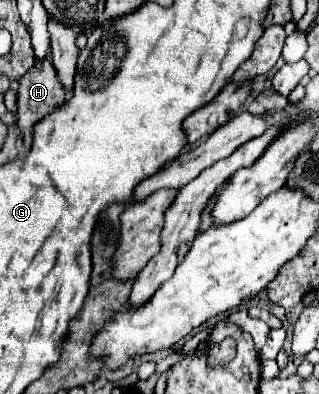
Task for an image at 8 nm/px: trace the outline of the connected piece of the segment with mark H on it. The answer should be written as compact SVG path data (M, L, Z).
M42 59L32 69L28 69L22 77L18 77L18 127L24 137L24 145L32 145L32 127L36 121L40 121L46 113L50 113L56 105L60 105L66 99L66 89L58 81L58 73L50 59Z

